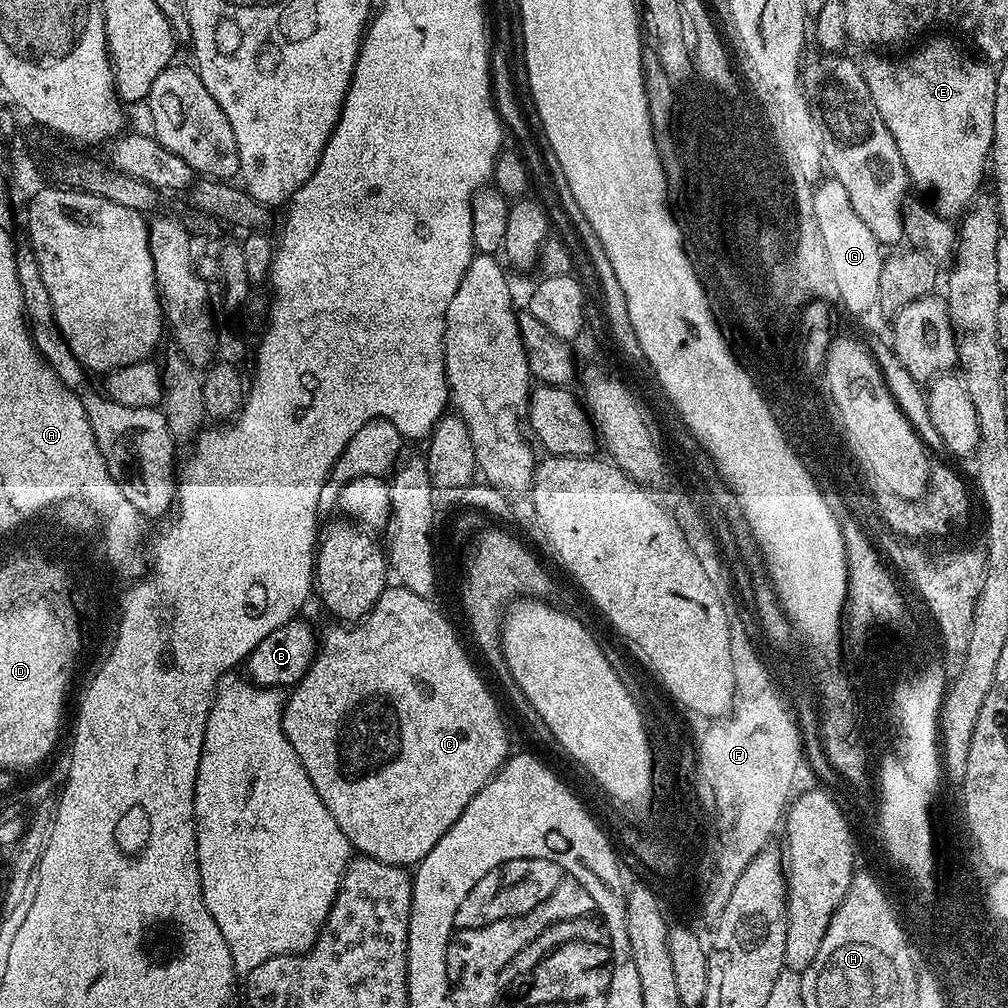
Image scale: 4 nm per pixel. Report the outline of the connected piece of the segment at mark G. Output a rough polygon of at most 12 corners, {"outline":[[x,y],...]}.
{"outline":[[835,178],[815,185],[827,275],[848,312],[877,307],[885,253]]}

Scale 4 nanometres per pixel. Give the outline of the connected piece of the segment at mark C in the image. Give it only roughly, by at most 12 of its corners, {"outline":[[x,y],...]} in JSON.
{"outline":[[432,600],[322,632],[284,733],[415,866],[510,755]]}

